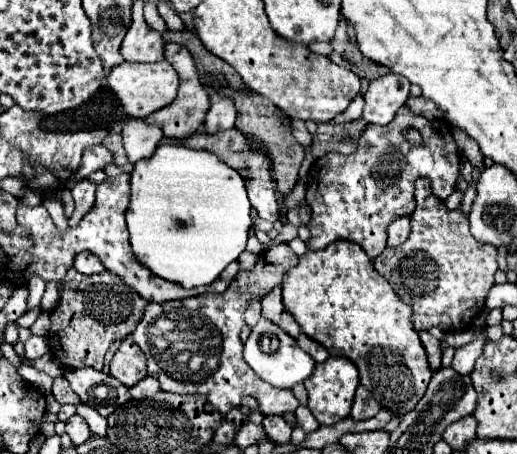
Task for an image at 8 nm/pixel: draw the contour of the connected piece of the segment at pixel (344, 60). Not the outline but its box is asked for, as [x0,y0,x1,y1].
[328,18,374,70]

